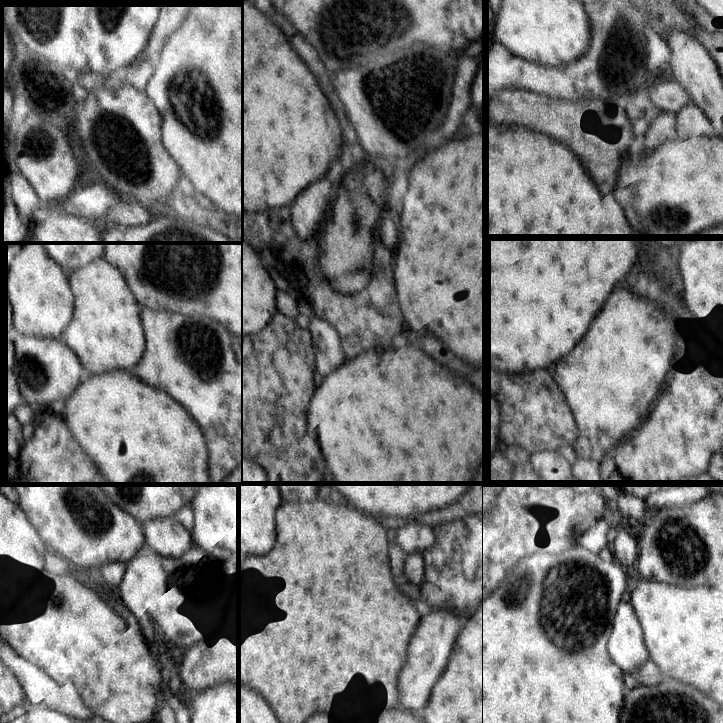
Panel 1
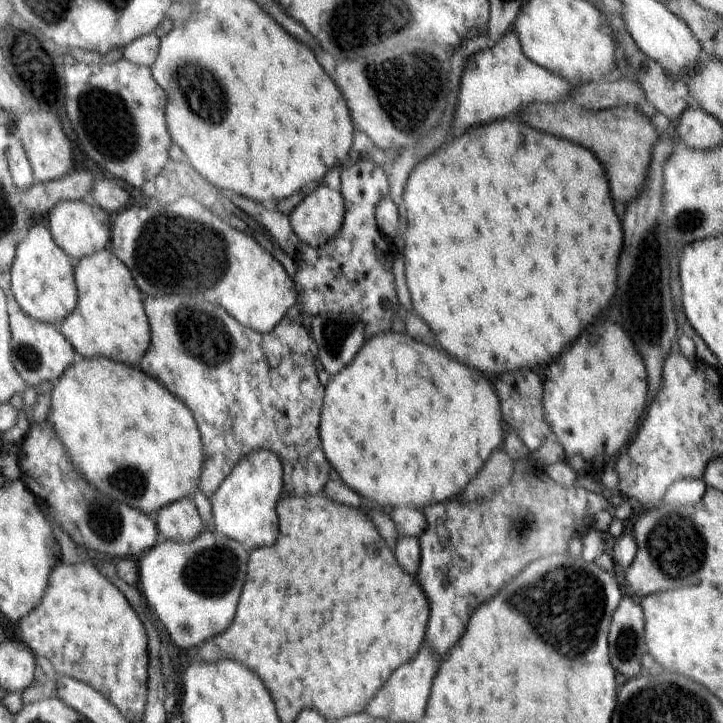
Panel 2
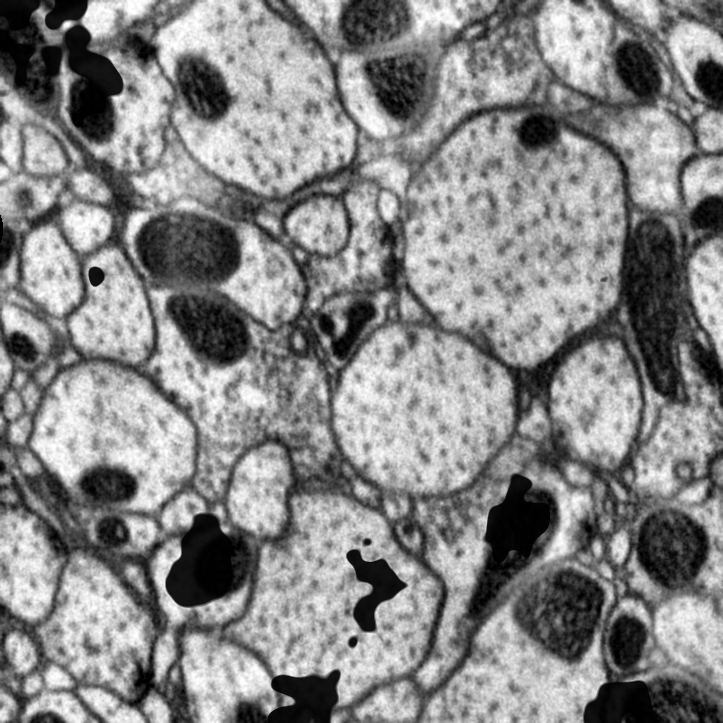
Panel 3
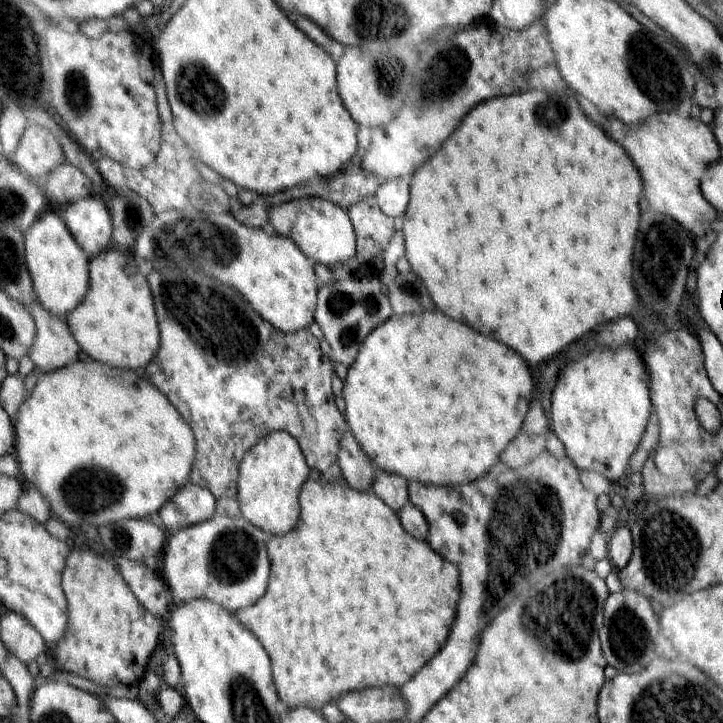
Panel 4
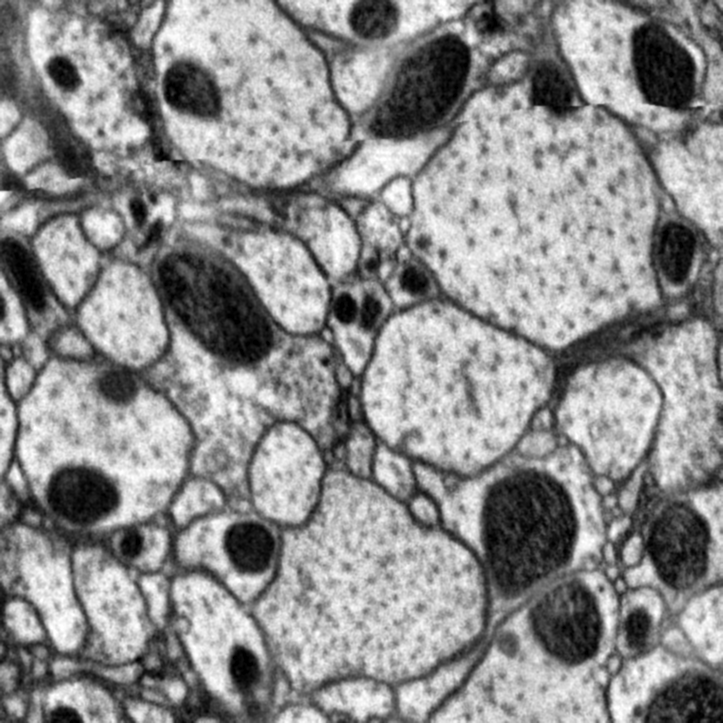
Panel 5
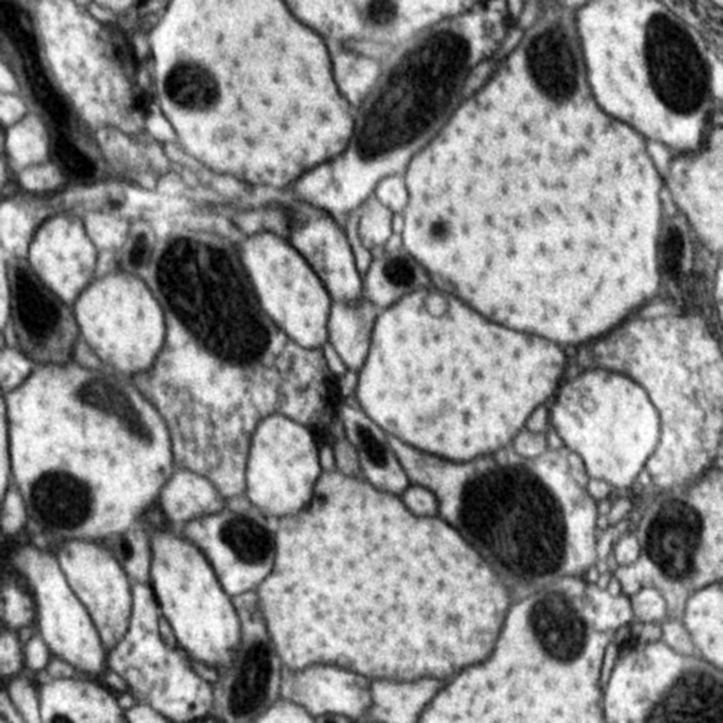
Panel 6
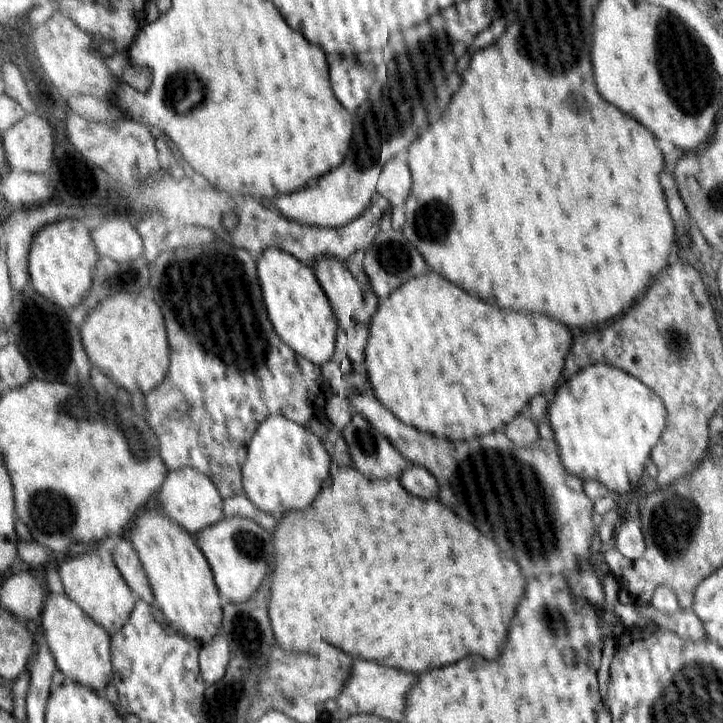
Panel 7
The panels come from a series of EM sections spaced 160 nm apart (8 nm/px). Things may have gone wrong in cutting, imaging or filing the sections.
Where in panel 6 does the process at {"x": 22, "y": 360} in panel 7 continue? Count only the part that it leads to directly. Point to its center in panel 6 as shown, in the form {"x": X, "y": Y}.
{"x": 12, "y": 368}

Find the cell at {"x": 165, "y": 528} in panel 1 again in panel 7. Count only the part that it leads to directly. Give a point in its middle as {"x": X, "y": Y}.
{"x": 191, "y": 499}

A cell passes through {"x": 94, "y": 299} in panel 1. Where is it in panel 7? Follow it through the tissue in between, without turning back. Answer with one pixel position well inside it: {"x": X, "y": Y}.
{"x": 125, "y": 336}

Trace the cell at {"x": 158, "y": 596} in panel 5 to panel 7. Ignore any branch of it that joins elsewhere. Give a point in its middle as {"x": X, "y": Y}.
{"x": 157, "y": 675}

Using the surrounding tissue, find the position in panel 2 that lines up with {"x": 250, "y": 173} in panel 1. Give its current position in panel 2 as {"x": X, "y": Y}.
{"x": 252, "y": 170}

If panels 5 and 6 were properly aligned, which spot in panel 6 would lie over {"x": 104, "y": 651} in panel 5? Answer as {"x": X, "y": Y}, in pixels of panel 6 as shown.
{"x": 98, "y": 652}

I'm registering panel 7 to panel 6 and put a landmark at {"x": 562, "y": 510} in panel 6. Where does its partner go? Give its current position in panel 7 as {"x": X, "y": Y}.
{"x": 563, "y": 501}

